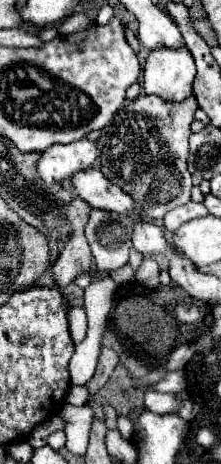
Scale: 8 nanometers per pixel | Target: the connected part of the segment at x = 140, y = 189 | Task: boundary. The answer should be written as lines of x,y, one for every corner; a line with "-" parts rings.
140,95
120,107
112,123
104,129
100,153
102,173
110,183
126,189
134,197
138,211
142,211
142,205
166,207
166,211
172,211
190,201
192,175
186,161
188,137
192,133
190,123
194,121
196,109
198,103
194,95
188,95
180,103
162,99
160,95

